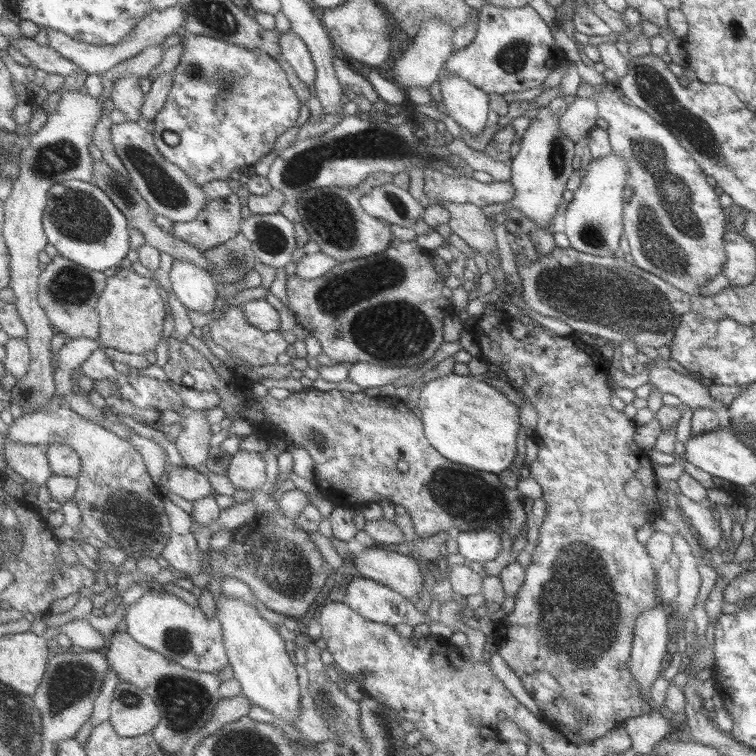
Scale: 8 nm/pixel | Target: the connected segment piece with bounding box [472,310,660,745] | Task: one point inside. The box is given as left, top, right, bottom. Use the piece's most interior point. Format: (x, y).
(574, 616)

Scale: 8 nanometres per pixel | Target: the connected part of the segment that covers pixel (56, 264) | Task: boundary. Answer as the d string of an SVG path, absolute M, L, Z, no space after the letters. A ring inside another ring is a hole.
M57 256L41 274L39 301L46 309L55 328L72 339L88 337L101 342L103 326L99 301L107 288L110 273L96 272L65 256Z

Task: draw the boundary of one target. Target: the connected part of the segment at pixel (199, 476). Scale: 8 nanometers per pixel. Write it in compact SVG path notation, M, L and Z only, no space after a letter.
M170 467L170 472L166 478L168 484L164 488L172 490L176 496L192 503L212 496L212 492L214 492L210 478L198 470L193 470L193 468Z

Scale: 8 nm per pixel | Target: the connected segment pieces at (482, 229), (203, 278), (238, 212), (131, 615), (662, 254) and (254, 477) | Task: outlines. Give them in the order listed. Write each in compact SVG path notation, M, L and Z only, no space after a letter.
M440 202L438 205L450 214L448 224L456 236L460 236L475 252L492 253L499 258L494 229L479 206L453 202Z
M174 261L169 275L175 295L190 309L208 315L209 312L216 314L214 310L218 308L218 288L216 288L216 276L207 269L200 268L192 261Z
M236 196L213 200L207 205L207 208L204 208L204 211L196 220L178 223L173 230L173 233L178 238L197 246L200 250L212 250L217 246L230 242L232 238L236 238L240 234L245 220L244 216L242 216L242 208L245 206L242 206L242 202Z
M151 589L128 607L127 631L144 646L161 652L194 672L220 674L231 665L224 625L218 617L208 618L202 608L191 606L176 594Z
M581 84L576 96L595 98L598 115L606 120L611 152L620 157L629 166L627 185L634 190L634 195L624 205L623 225L626 240L630 246L630 256L638 268L659 276L664 282L685 292L691 297L700 295L698 288L705 286L716 274L723 272L727 262L724 235L729 229L724 210L720 205L718 192L706 181L704 171L696 164L691 154L680 144L667 126L658 124L646 111L634 107L614 86L597 91Z
M239 450L231 462L227 476L234 487L244 492L258 492L268 486L266 460L260 452Z

